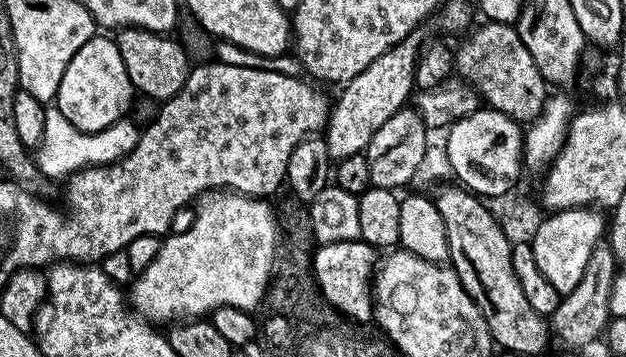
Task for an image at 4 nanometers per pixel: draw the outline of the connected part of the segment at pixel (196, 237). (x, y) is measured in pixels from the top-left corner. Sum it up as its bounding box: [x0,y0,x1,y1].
[130,190,278,322]

